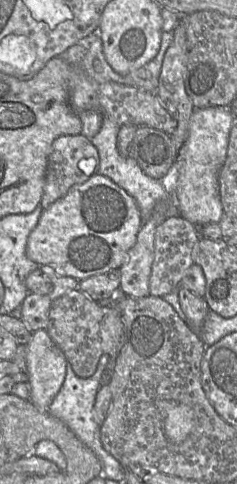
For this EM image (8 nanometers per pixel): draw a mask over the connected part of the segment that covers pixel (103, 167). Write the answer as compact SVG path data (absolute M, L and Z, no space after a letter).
M102 116L102 124L99 132L90 140L98 150L99 167L98 173L110 178L114 183L123 188L131 195L141 213L143 221L149 217L155 204L158 201L169 201L167 217L180 216L178 205L175 199L171 199L159 179L152 178L143 172L137 161L131 156L123 157L117 149L117 134L120 126Z

